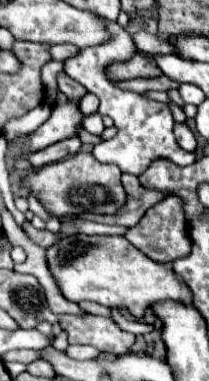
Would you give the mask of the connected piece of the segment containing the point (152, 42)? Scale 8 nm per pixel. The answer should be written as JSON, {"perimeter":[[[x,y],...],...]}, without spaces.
{"perimeter":[[[140,30],[140,32],[132,34],[132,40],[134,40],[138,50],[148,52],[148,54],[178,54],[174,42],[170,42],[168,38],[154,36],[154,34],[146,32],[146,30]]]}

